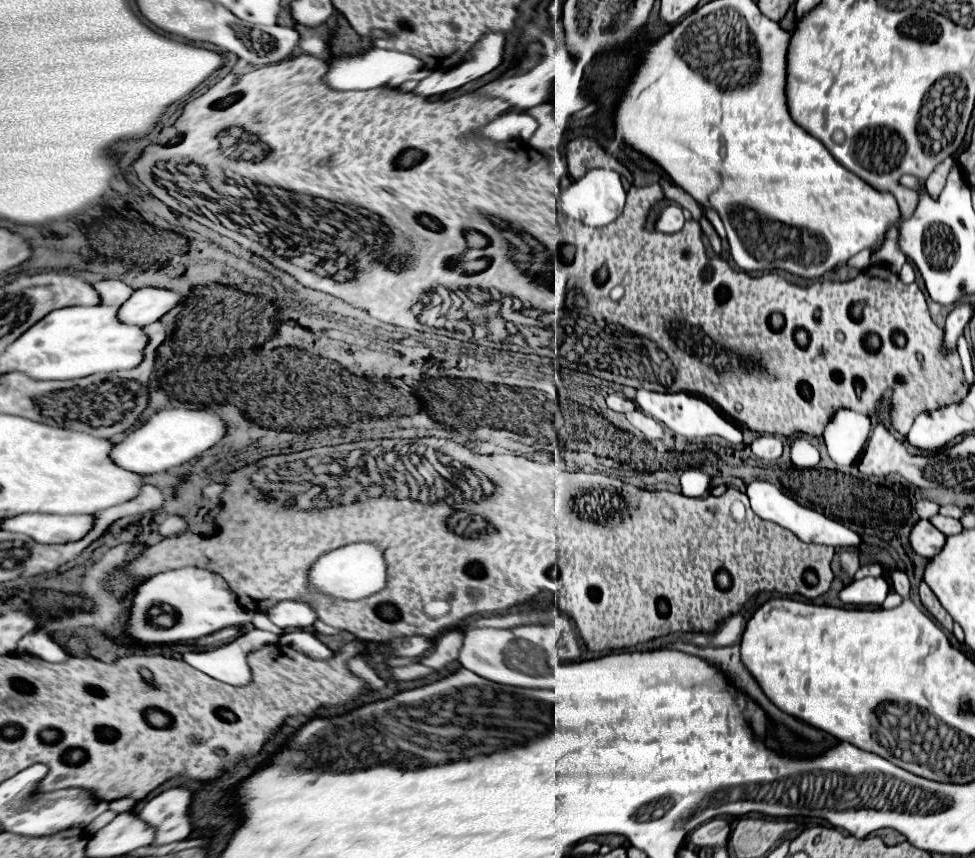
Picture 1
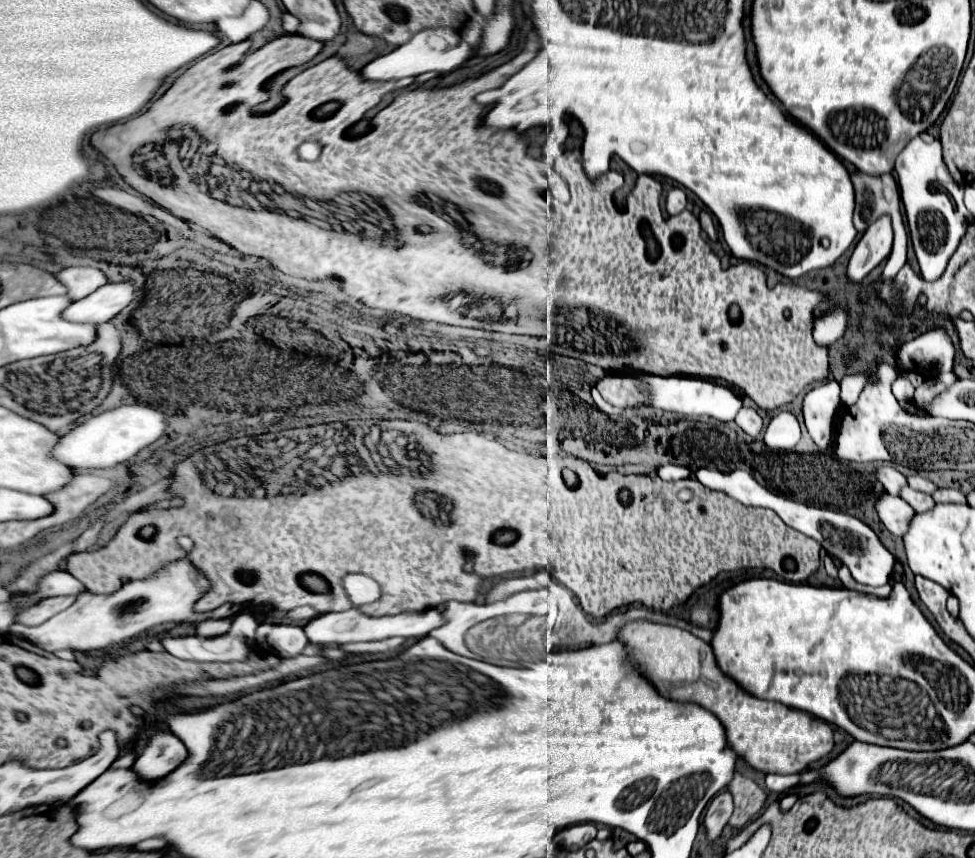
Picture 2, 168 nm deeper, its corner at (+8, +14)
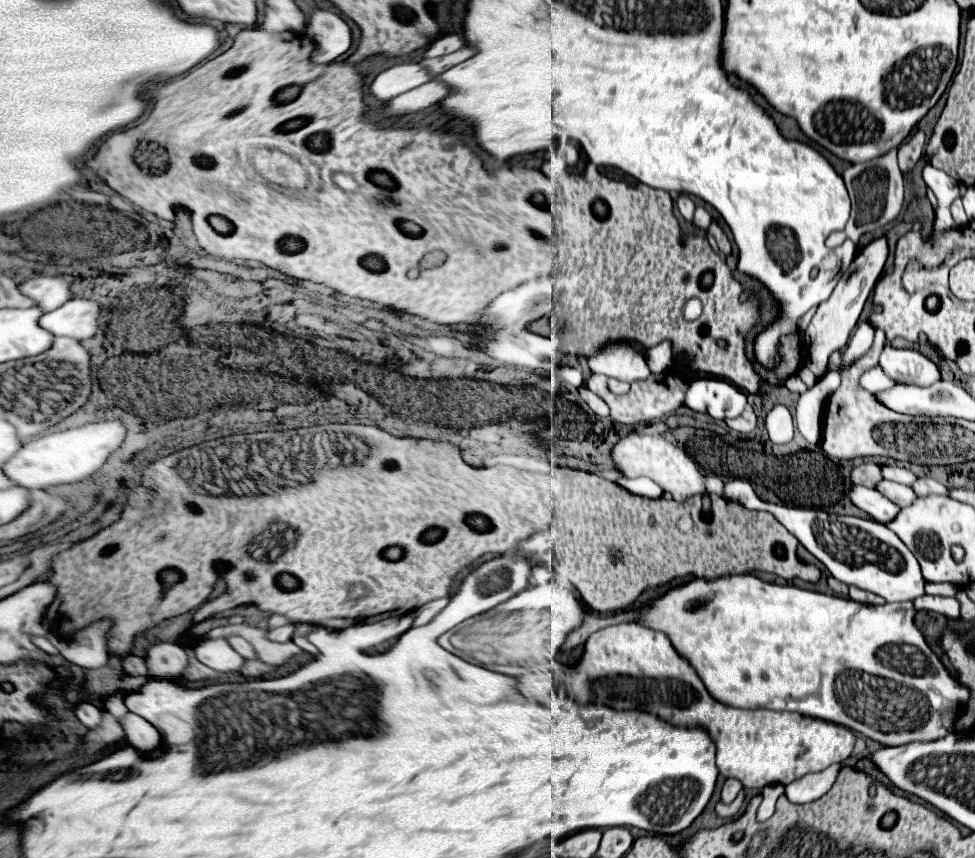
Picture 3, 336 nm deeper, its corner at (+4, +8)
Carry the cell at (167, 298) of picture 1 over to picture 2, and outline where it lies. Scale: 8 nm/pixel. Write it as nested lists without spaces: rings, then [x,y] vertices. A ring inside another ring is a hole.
[[[129,282],[121,284],[105,284],[91,292],[89,296],[71,302],[67,310],[63,310],[63,318],[69,322],[89,322],[103,324],[119,314],[125,306],[135,302],[141,296],[141,290],[131,286]]]

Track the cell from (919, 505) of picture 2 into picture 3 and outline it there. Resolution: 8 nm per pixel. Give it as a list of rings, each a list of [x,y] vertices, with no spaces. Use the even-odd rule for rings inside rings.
[[[883,480],[877,490],[881,490],[889,500],[893,500],[895,504],[899,504],[901,508],[905,506],[911,506],[917,498],[917,494],[913,492],[913,488],[909,486],[903,486],[903,484],[897,484],[897,482],[889,482],[889,480]]]

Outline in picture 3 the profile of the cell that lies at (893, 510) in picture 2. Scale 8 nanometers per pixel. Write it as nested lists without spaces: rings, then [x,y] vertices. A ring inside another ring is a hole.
[[[853,486],[849,496],[855,506],[859,506],[863,512],[867,512],[873,520],[877,520],[881,524],[895,520],[897,514],[901,512],[901,508],[897,504],[893,504],[891,500],[887,500],[887,496],[883,496],[879,490],[873,490],[873,488]]]

